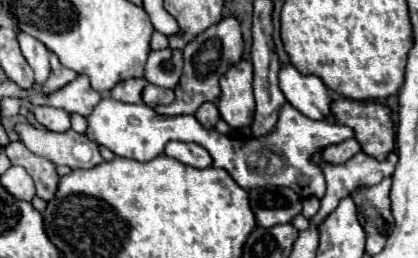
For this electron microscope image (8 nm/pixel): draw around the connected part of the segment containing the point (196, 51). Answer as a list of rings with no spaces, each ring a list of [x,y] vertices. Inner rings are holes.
[[[233,16],[223,18],[209,30],[195,36],[191,42],[187,42],[183,54],[185,54],[185,68],[183,68],[183,76],[175,88],[175,102],[169,106],[157,106],[155,108],[157,114],[165,114],[165,116],[195,114],[203,102],[207,102],[207,100],[215,102],[219,98],[219,94],[221,94],[219,76],[225,74],[225,70],[231,64],[239,62],[241,54],[243,54],[243,36],[241,36],[239,22]]]

